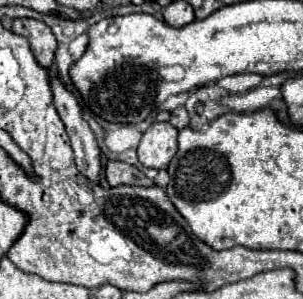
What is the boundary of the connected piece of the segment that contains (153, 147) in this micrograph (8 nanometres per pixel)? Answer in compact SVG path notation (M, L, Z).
M151 123L143 133L137 153L145 167L167 169L169 161L177 153L177 129L171 123Z

